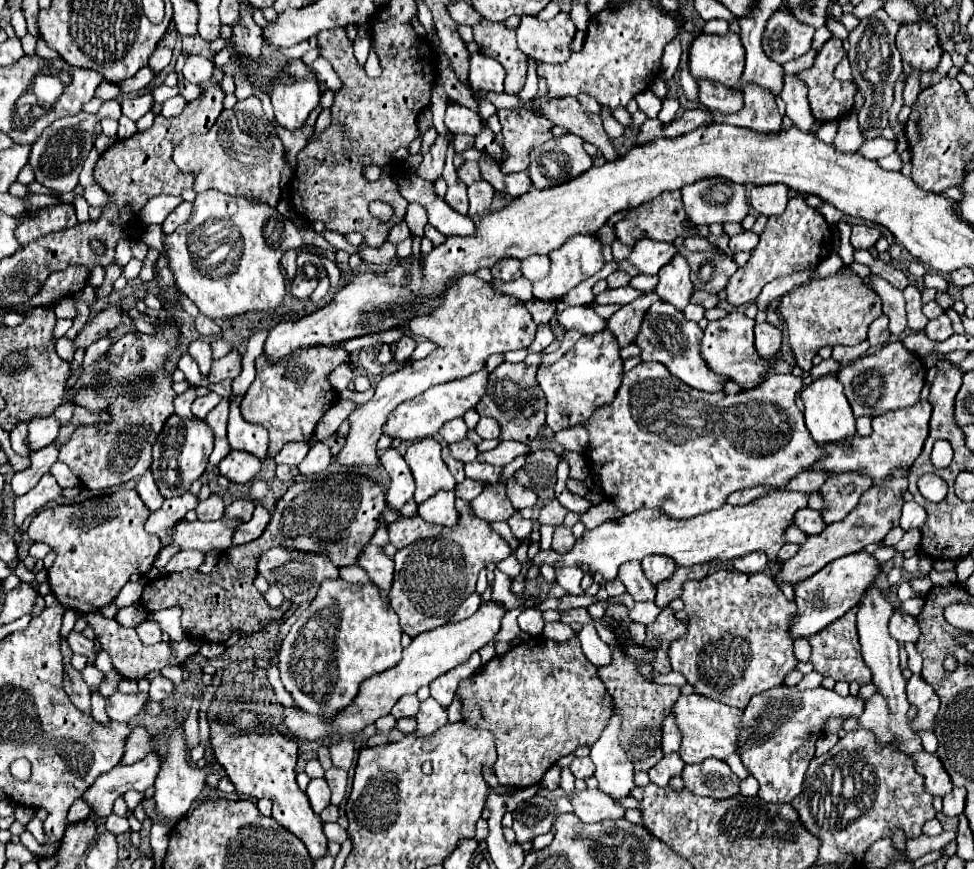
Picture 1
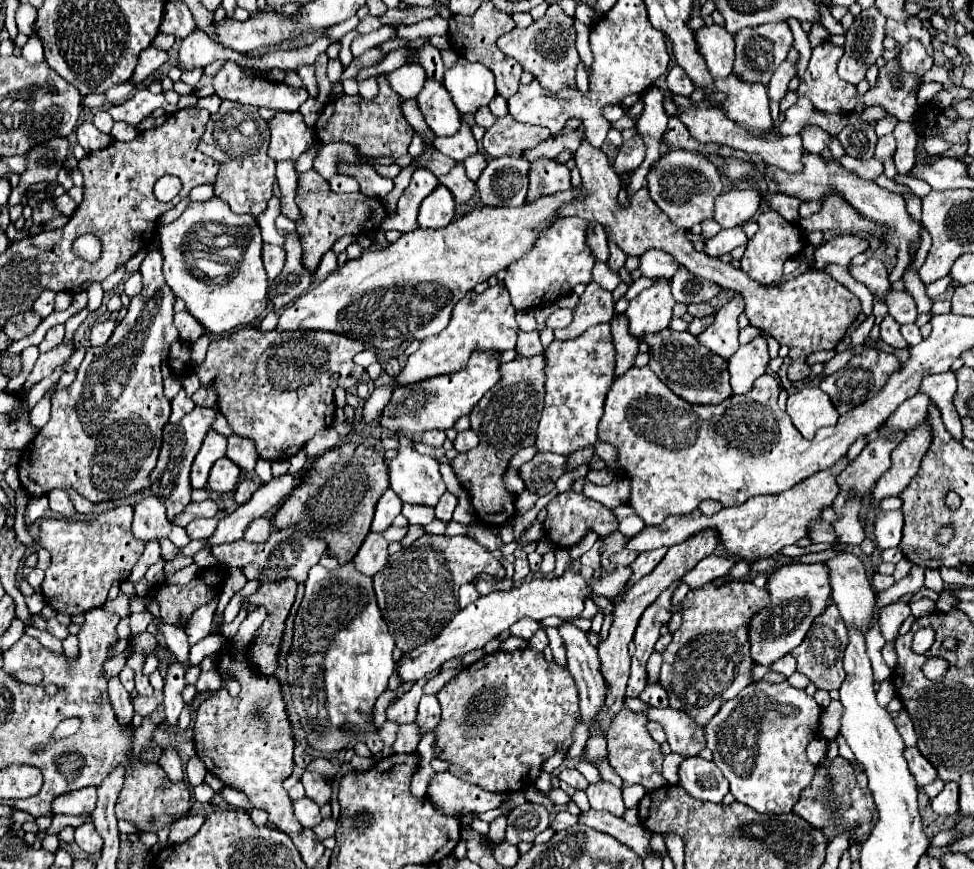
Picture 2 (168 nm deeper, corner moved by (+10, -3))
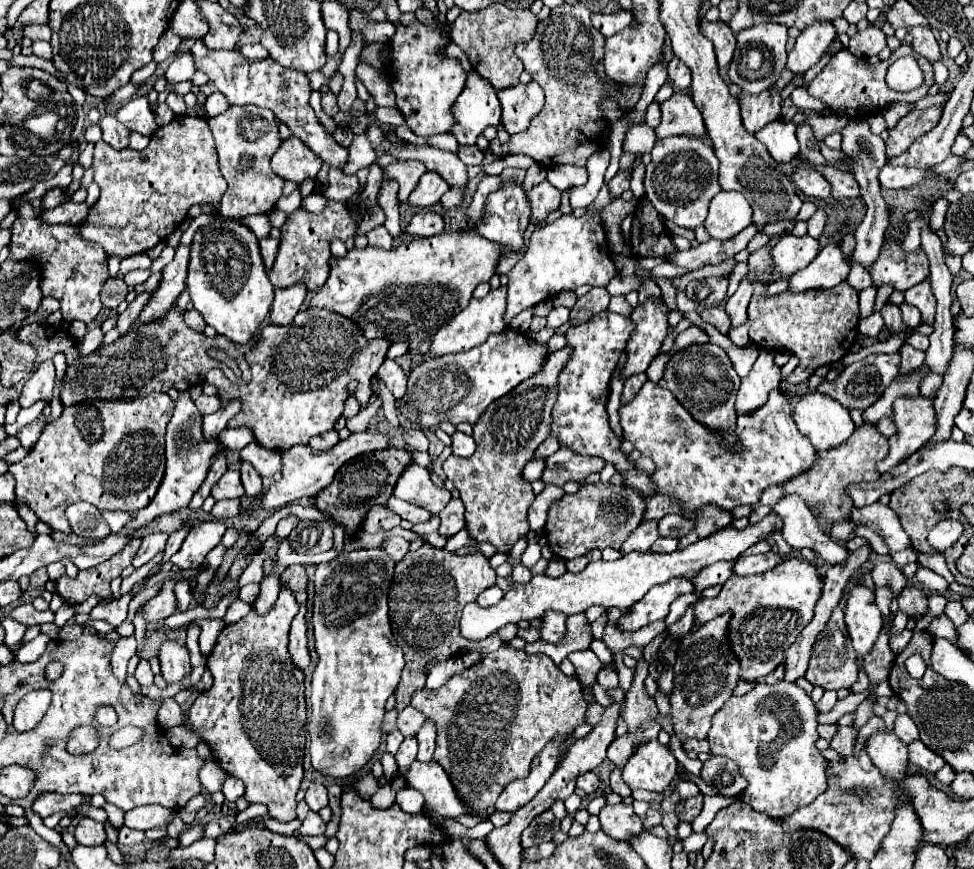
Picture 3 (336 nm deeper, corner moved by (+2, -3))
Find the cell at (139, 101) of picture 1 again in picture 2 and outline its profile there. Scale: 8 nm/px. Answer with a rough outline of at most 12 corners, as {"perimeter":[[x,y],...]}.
{"perimeter":[[140,89],[108,113],[114,121],[138,125],[156,107],[170,115],[177,106]]}

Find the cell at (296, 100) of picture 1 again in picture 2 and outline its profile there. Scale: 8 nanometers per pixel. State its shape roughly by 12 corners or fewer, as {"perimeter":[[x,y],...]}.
{"perimeter":[[300,111],[268,121],[274,161],[298,159],[314,143]]}

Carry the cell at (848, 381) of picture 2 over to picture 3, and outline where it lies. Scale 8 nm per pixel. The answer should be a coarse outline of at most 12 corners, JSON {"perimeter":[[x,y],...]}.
{"perimeter":[[874,353],[816,391],[868,409],[894,381],[900,355]]}

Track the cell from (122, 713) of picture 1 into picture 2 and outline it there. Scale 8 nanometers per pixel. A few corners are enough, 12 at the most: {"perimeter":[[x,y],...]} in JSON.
{"perimeter":[[136,697],[132,707],[138,715],[150,715],[158,701],[154,697]]}

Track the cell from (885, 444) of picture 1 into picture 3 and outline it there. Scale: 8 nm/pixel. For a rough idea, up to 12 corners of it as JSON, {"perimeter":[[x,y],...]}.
{"perimeter":[[934,371],[920,383],[920,393],[934,395],[942,385],[942,377]]}

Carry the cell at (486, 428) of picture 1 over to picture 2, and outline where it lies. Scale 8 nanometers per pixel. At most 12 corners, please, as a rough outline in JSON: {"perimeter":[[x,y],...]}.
{"perimeter":[[472,429],[458,433],[454,449],[464,451],[474,449],[480,443]]}

